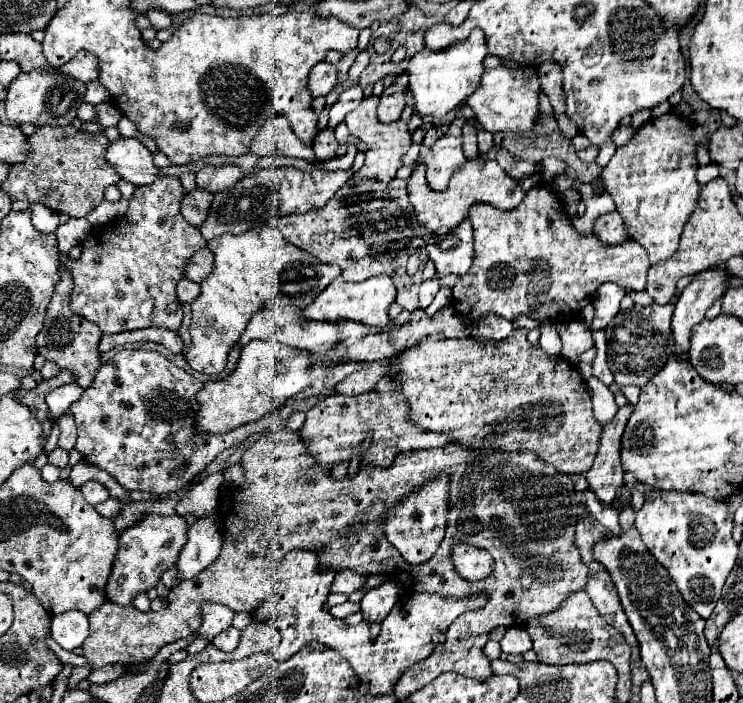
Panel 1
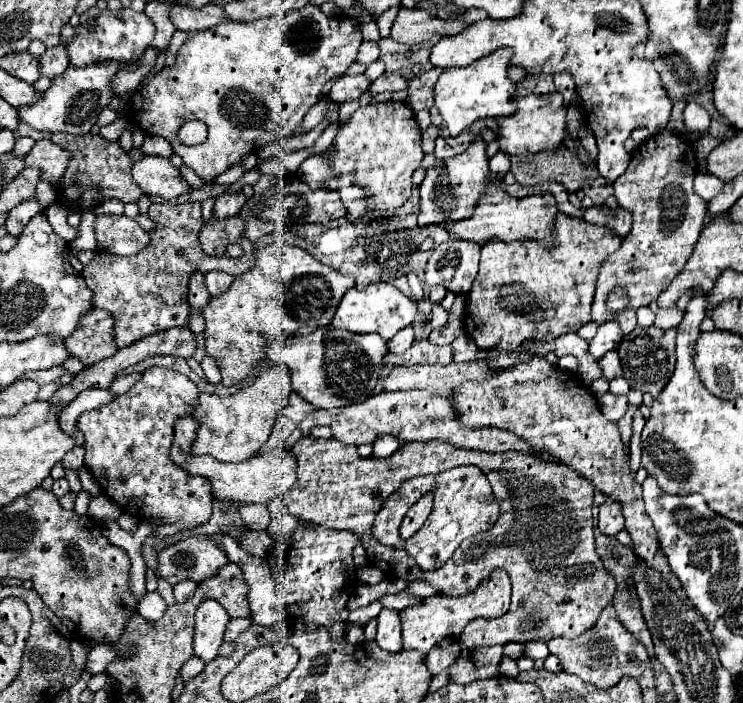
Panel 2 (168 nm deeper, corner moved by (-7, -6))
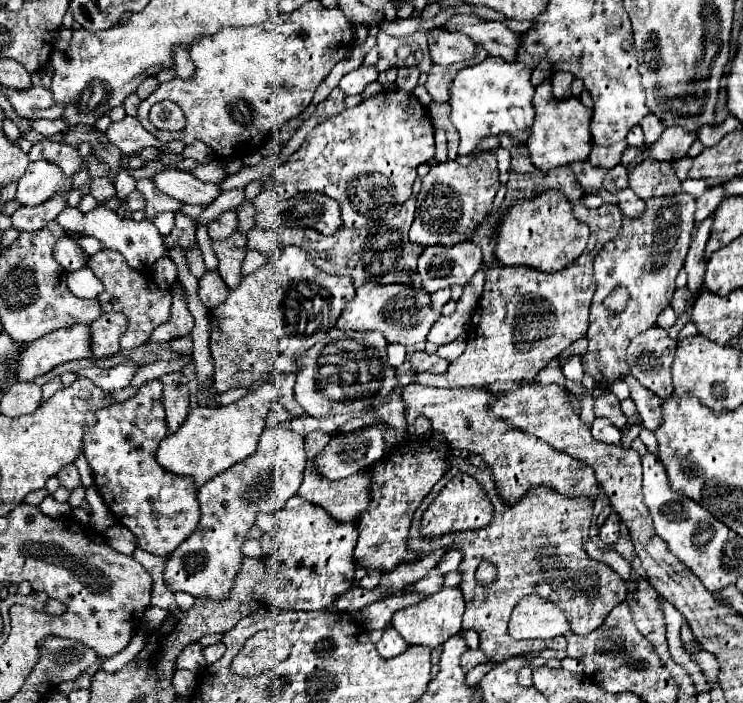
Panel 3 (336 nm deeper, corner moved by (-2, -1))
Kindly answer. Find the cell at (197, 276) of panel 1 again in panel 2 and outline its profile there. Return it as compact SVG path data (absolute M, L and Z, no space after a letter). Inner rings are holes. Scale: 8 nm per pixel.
M216 270L204 274L204 282L206 282L206 288L208 288L210 296L218 296L218 294L222 294L224 290L228 290L230 284L232 284L232 280L234 280L234 278L232 278L230 274L216 272Z

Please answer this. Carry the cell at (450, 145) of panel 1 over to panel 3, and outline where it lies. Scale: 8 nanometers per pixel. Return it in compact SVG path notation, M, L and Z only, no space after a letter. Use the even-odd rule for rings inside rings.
M483 151L467 167L459 165L457 161L431 165L431 171L423 177L423 187L417 197L417 213L409 229L409 241L423 247L469 241L479 223L491 213L497 189L499 169L493 151Z

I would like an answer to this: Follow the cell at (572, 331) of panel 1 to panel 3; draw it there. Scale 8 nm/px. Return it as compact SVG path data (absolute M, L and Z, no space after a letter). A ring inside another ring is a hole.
M625 377L627 385L631 387L631 399L635 401L637 405L637 413L641 415L641 421L643 421L643 427L649 429L649 431L655 431L659 429L661 425L661 399L655 397L655 393L651 393L649 389L643 389L643 385L639 385L635 381L635 377Z

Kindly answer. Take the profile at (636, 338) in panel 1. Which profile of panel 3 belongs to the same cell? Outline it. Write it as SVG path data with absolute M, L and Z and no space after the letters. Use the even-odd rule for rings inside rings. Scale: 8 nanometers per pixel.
M653 327L637 335L627 349L631 375L661 399L673 393L671 365L675 361L675 345L677 341L665 329Z

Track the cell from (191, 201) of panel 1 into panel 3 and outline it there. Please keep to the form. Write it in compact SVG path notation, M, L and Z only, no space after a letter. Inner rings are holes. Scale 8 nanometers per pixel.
M233 233L229 239L213 241L213 251L219 259L219 275L229 289L235 289L241 281L241 263L247 253L247 237Z

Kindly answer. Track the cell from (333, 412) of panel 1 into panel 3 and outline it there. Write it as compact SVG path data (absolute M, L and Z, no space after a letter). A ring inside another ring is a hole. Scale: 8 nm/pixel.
M409 385L403 389L403 401L407 405L407 421L413 423L419 415L425 415L437 433L441 433L453 449L465 449L469 453L481 455L487 461L497 495L503 503L515 505L525 493L539 485L547 485L561 495L589 497L595 499L599 485L595 473L583 461L573 459L551 445L513 429L505 419L491 413L491 403L495 393L487 387L465 387L465 389L435 389L423 385Z

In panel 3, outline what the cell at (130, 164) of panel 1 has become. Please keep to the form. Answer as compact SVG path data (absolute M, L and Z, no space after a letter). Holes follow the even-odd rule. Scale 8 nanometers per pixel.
M165 169L159 175L155 175L151 181L165 195L183 203L191 203L191 205L207 207L223 193L219 183L203 183L187 171Z

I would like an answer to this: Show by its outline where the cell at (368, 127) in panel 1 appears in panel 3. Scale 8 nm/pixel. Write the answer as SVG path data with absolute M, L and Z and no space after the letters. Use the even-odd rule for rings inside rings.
M383 91L317 125L305 143L275 169L275 195L281 201L305 191L329 195L339 201L347 229L391 219L411 197L417 167L435 155L433 131L425 107L413 93ZM371 173L381 173L387 179L369 179Z

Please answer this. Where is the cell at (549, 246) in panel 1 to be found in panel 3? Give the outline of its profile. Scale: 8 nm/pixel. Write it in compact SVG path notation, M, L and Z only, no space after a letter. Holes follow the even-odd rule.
M605 203L599 209L573 205L573 215L589 223L591 237L583 255L569 267L557 273L541 273L527 267L503 267L493 263L485 269L485 289L471 319L469 341L465 353L449 363L445 375L417 373L421 385L429 387L483 387L497 381L531 383L547 363L571 347L573 341L587 335L589 305L595 293L593 259L603 243L611 241L621 229L621 209Z

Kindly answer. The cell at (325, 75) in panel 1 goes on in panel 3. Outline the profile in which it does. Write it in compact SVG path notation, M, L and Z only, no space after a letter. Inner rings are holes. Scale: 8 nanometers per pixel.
M373 65L373 67L359 67L359 69L351 71L351 73L347 73L347 75L341 79L339 87L341 87L347 95L357 95L357 93L363 93L363 89L365 89L369 83L377 81L377 77L379 77L379 69L377 69L375 65Z

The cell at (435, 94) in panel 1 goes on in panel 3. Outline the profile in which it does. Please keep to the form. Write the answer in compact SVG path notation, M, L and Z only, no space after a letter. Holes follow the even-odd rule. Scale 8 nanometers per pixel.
M487 57L483 63L459 71L451 85L451 123L461 135L459 155L469 155L485 137L509 135L515 145L527 143L535 119L531 73L535 67L507 63L499 57Z

